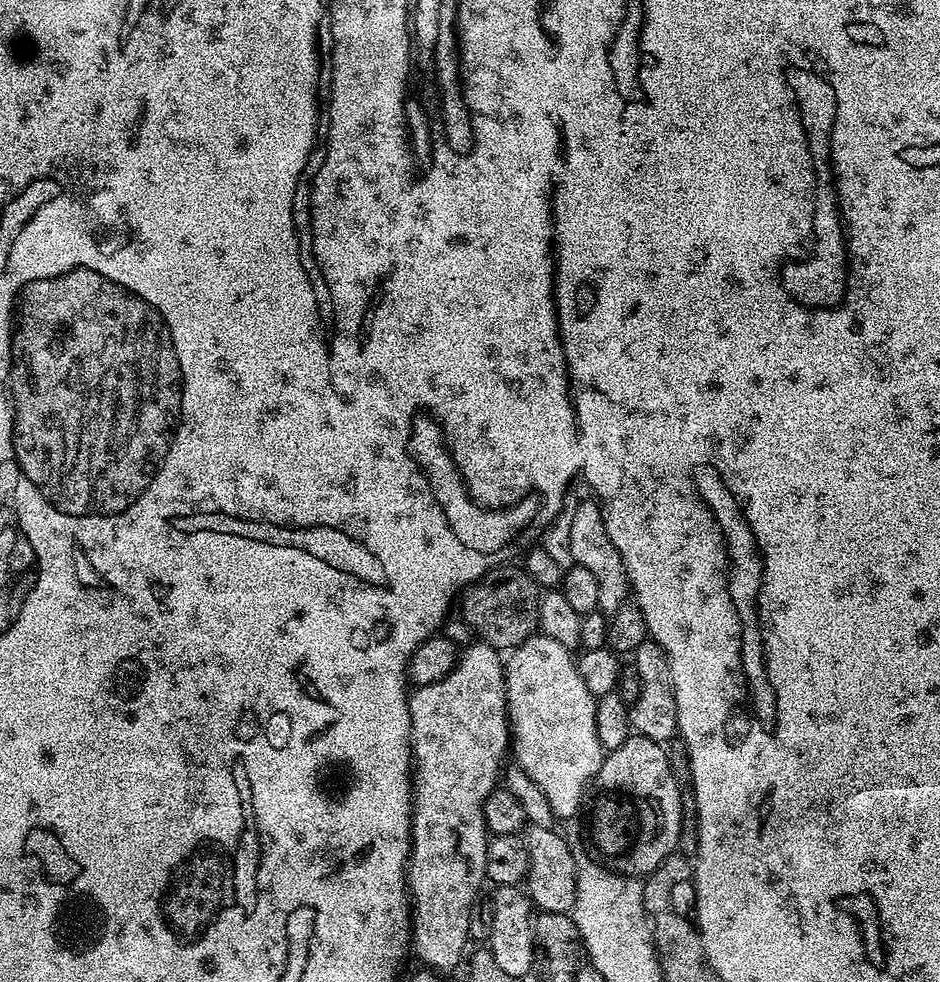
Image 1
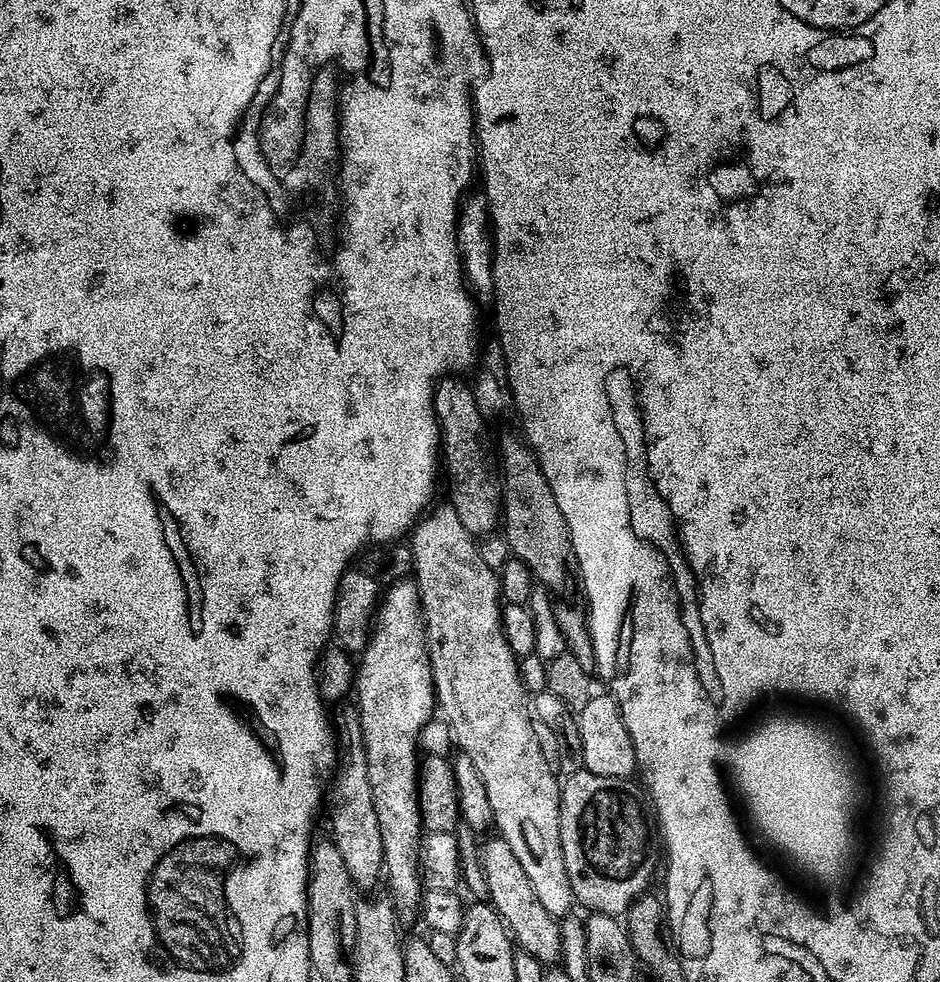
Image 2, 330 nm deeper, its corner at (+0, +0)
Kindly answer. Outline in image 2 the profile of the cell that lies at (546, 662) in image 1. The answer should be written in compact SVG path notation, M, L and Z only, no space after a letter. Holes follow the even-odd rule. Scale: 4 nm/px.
M448 502L438 504L425 511L410 533L410 568L416 571L414 583L420 592L420 605L424 611L424 639L428 642L428 661L432 667L432 684L436 687L438 712L448 723L455 747L460 748L459 751L470 758L474 770L478 770L482 786L486 786L486 798L490 798L495 831L510 842L510 850L514 850L522 870L526 870L526 878L530 878L530 886L534 886L534 894L538 894L538 902L542 902L552 917L564 918L573 911L574 897L560 841L562 784L559 779L556 781L557 773L554 768L552 773L540 749L540 740L532 729L534 717L529 697L524 697L524 684L516 665L519 664L518 657L506 642L497 573L482 562L477 541L462 526L451 505Z

